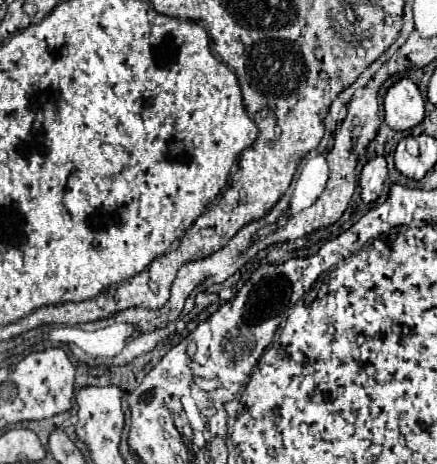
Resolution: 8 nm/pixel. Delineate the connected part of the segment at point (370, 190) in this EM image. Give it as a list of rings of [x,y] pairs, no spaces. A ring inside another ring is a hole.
[[[375,157],[371,159],[363,171],[361,171],[361,179],[359,179],[359,185],[361,185],[361,199],[365,203],[373,203],[377,201],[377,197],[381,195],[383,191],[383,183],[387,179],[387,163],[383,157]]]

